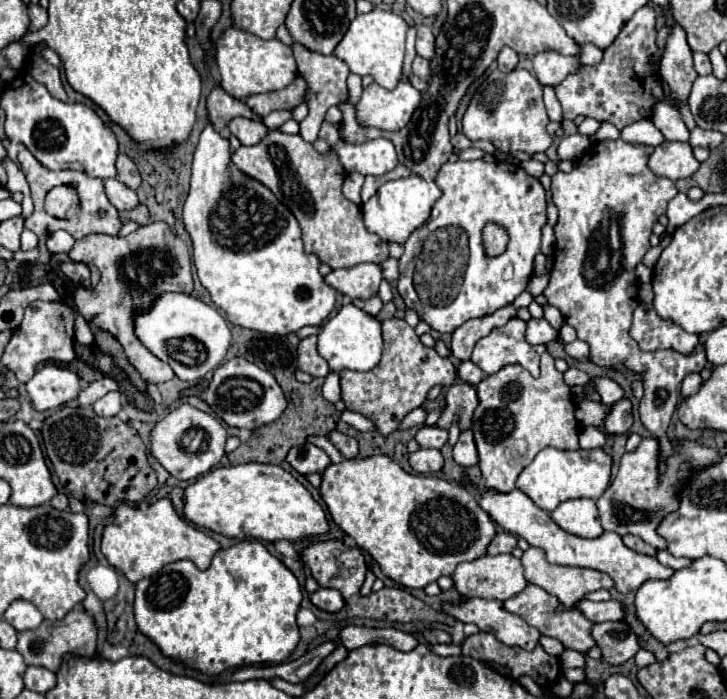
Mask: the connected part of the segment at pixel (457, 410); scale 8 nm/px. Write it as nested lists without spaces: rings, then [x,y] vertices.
[[[453,384],[447,390],[447,406],[437,422],[439,428],[449,428],[451,422],[459,422],[461,430],[467,430],[471,426],[471,418],[473,418],[473,410],[477,408],[479,400],[477,400],[477,392],[473,386],[469,384]]]

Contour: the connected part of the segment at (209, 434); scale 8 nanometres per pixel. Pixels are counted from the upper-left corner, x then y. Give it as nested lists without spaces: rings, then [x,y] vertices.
[[[181,404],[177,410],[169,412],[161,422],[155,424],[151,432],[151,454],[159,464],[177,480],[195,480],[209,472],[225,454],[225,428],[213,416]]]

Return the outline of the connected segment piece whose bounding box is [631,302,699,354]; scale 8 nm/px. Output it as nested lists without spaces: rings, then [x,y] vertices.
[[[639,304],[633,312],[631,338],[637,340],[641,350],[673,348],[681,354],[691,354],[699,344],[697,334],[685,332],[671,320],[661,320],[651,304]]]

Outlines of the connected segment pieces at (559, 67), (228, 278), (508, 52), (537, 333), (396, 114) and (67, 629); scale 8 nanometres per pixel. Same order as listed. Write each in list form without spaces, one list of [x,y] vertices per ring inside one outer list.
[[[547,50],[539,52],[533,58],[533,68],[537,74],[537,80],[543,86],[557,86],[561,84],[569,74],[575,74],[581,68],[578,56],[563,56],[559,52]]]
[[[211,122],[203,128],[193,156],[191,190],[183,204],[183,222],[193,240],[193,264],[197,268],[197,276],[209,290],[213,304],[227,314],[231,324],[285,336],[301,330],[303,326],[321,326],[331,314],[337,292],[327,286],[319,274],[319,258],[305,252],[299,222],[267,186],[243,174],[231,162],[229,140],[215,132]]]
[[[503,48],[501,52],[499,52],[499,56],[497,56],[497,64],[499,64],[499,70],[501,72],[511,72],[515,66],[517,66],[517,52],[513,50],[513,48]]]
[[[541,318],[541,320],[529,320],[527,322],[527,330],[525,330],[525,340],[533,346],[537,344],[547,344],[551,340],[557,338],[557,330],[551,328],[551,324]]]
[[[401,80],[395,90],[385,90],[371,84],[363,90],[359,104],[355,104],[357,122],[387,132],[397,132],[411,120],[411,114],[421,102],[421,92],[411,82]]]
[[[75,608],[61,622],[57,622],[55,626],[43,624],[35,630],[21,632],[19,642],[17,642],[17,652],[25,658],[27,666],[43,666],[51,672],[59,672],[59,666],[61,666],[65,654],[83,656],[83,658],[93,658],[97,654],[97,626],[95,626],[95,620],[85,610]]]

